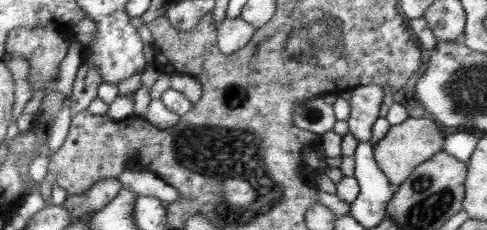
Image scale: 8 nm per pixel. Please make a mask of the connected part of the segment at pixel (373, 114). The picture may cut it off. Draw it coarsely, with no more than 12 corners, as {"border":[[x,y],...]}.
{"border":[[371,83],[351,89],[348,120],[333,132],[351,132],[370,142],[380,117],[383,87]]}

